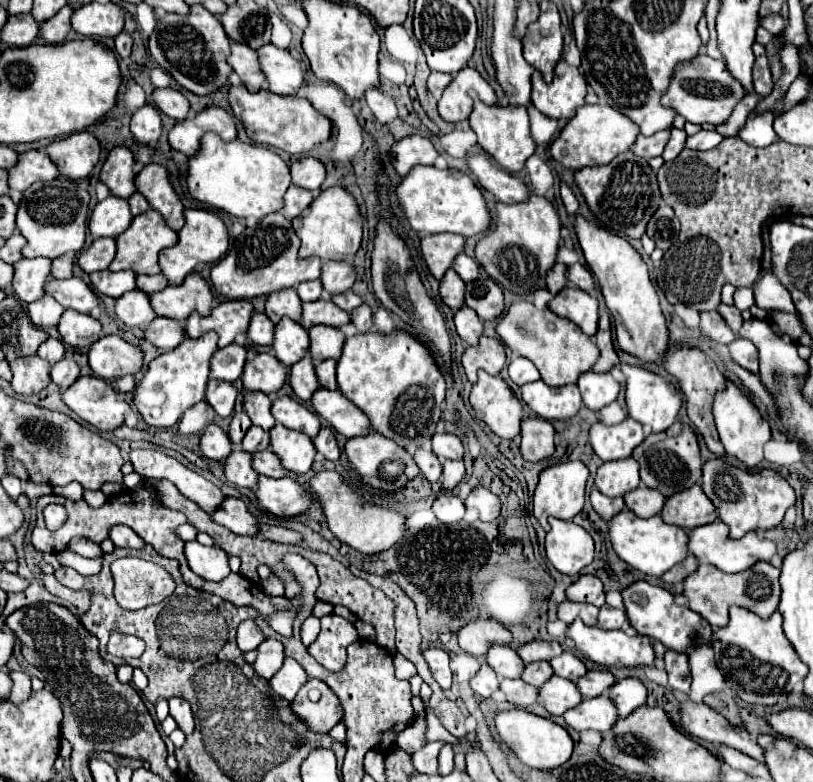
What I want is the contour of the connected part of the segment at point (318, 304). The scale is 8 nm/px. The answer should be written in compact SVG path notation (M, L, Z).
M315 300L315 302L305 302L303 304L303 316L301 316L301 326L311 328L317 324L329 324L335 328L341 328L347 324L351 318L345 310L339 310L331 300Z

